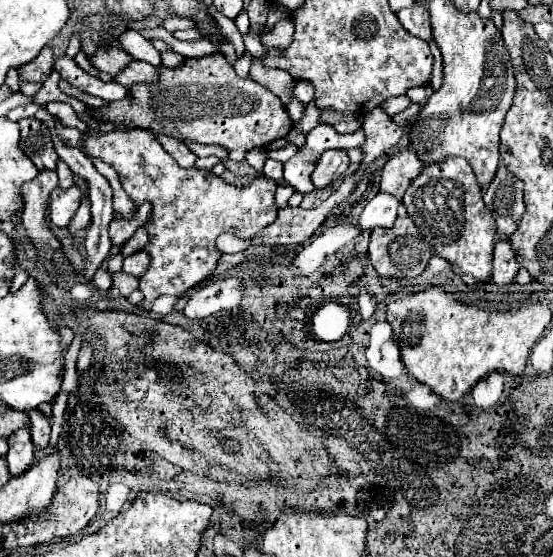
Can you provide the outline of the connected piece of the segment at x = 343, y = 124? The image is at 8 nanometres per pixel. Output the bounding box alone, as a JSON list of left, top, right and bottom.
[321,112,361,134]

